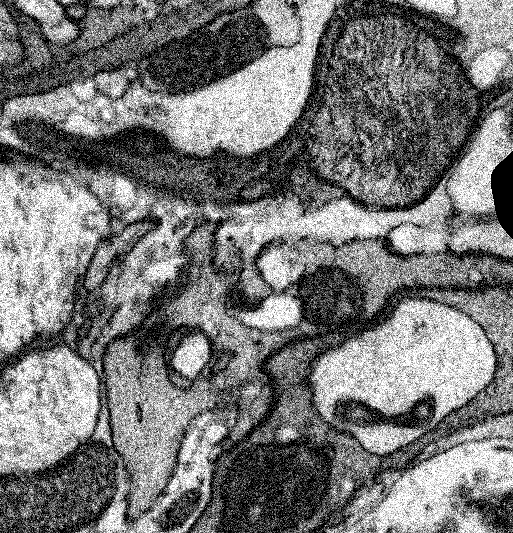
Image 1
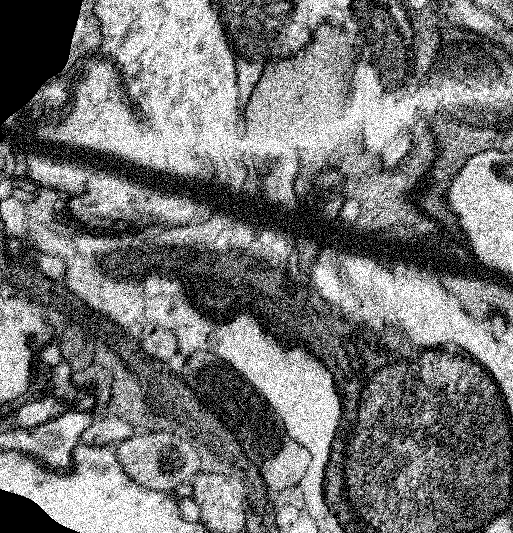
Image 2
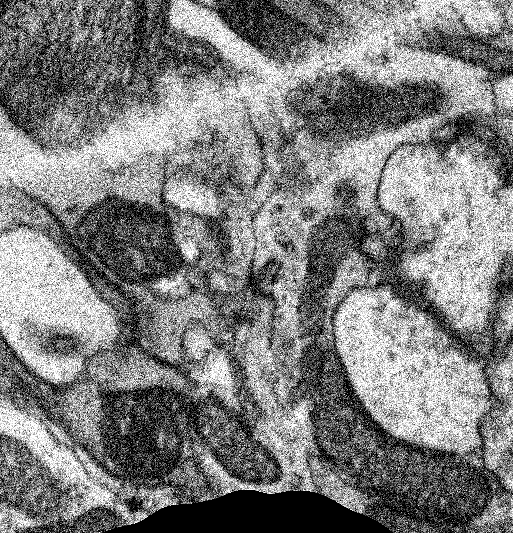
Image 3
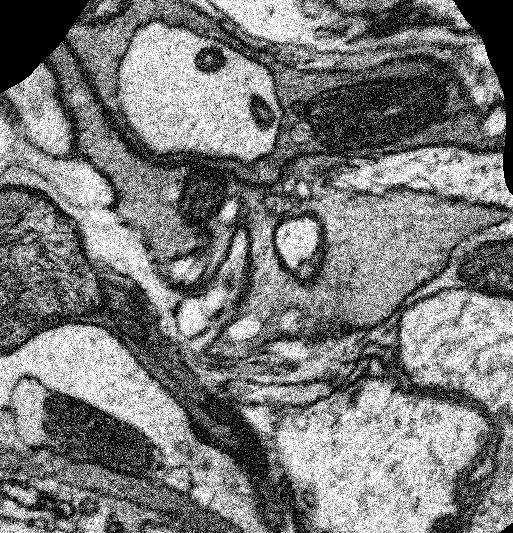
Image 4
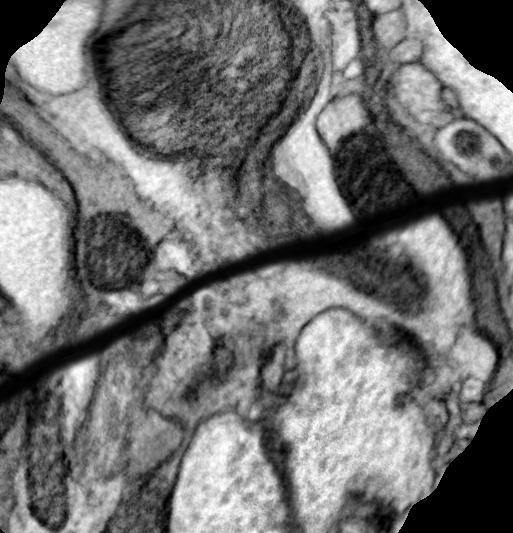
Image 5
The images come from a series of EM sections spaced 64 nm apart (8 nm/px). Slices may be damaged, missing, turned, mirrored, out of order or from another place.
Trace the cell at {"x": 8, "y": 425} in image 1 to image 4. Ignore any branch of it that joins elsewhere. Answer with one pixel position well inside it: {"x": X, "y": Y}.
{"x": 491, "y": 344}

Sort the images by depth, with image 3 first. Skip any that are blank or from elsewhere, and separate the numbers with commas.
3, 5, 2, 1, 4

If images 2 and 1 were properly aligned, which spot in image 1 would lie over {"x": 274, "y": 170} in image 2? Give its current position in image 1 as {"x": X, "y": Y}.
{"x": 129, "y": 356}

